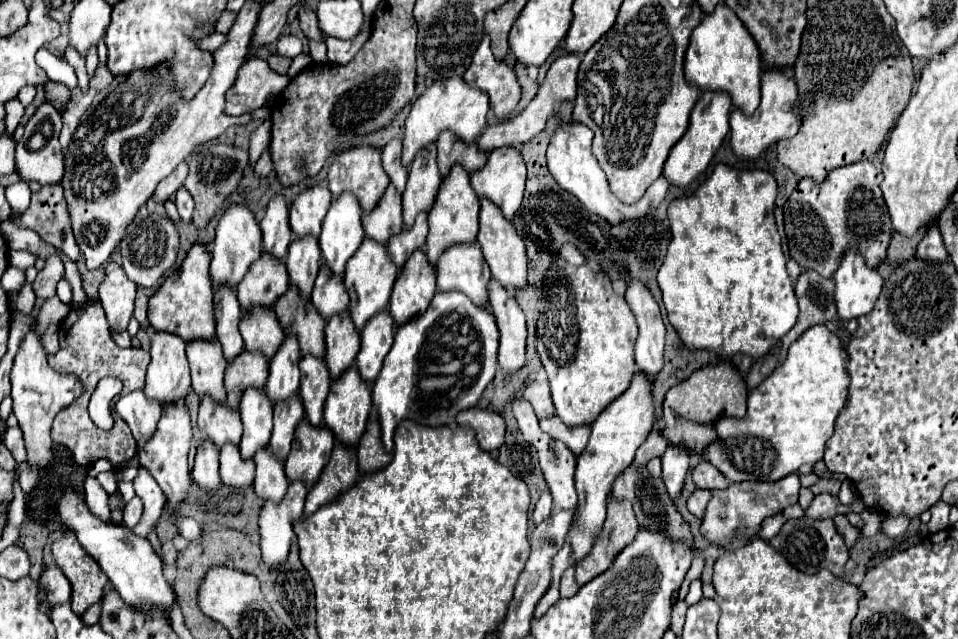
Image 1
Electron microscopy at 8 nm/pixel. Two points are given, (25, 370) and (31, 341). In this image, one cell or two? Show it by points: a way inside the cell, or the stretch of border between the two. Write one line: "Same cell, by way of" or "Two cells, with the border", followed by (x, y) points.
Same cell, by way of (23, 356)

